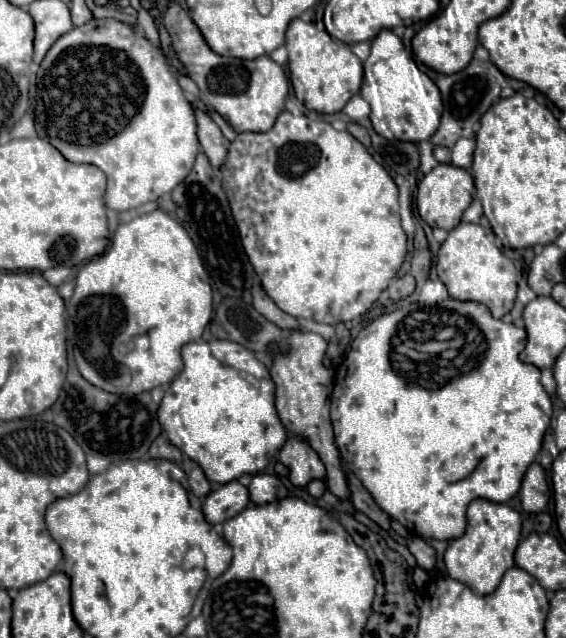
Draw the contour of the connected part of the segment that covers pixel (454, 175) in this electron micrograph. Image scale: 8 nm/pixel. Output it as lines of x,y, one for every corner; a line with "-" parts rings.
438,164
418,182
418,196
416,196
418,214
430,226
452,230
454,226
460,224
462,212
472,202
472,192
474,192
474,182
468,170
456,168
452,164

